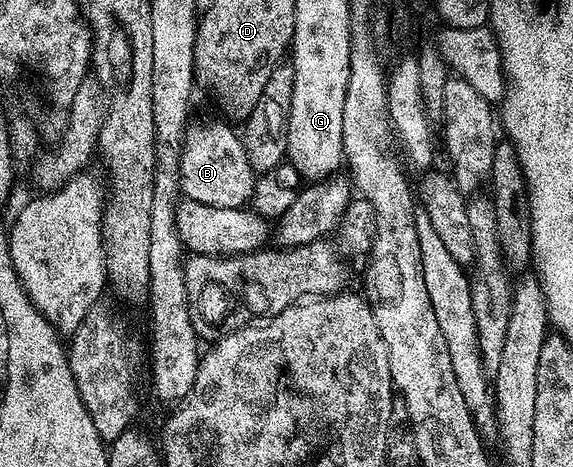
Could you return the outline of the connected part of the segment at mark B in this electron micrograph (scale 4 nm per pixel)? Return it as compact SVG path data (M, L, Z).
M229 123L198 124L187 127L182 142L182 156L178 159L178 175L180 177L180 192L187 200L204 202L206 206L221 208L243 207L253 197L256 173L248 162L248 154L242 145L242 137L237 131L229 128Z

